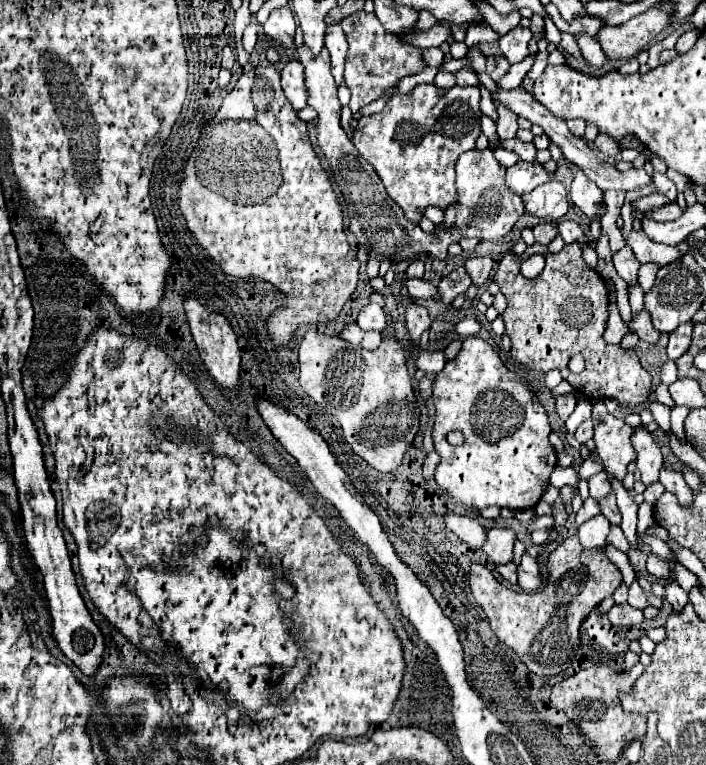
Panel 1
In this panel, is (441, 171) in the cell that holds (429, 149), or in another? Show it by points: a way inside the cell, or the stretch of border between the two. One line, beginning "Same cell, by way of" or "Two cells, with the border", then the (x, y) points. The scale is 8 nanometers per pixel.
Same cell, by way of (437, 167)

